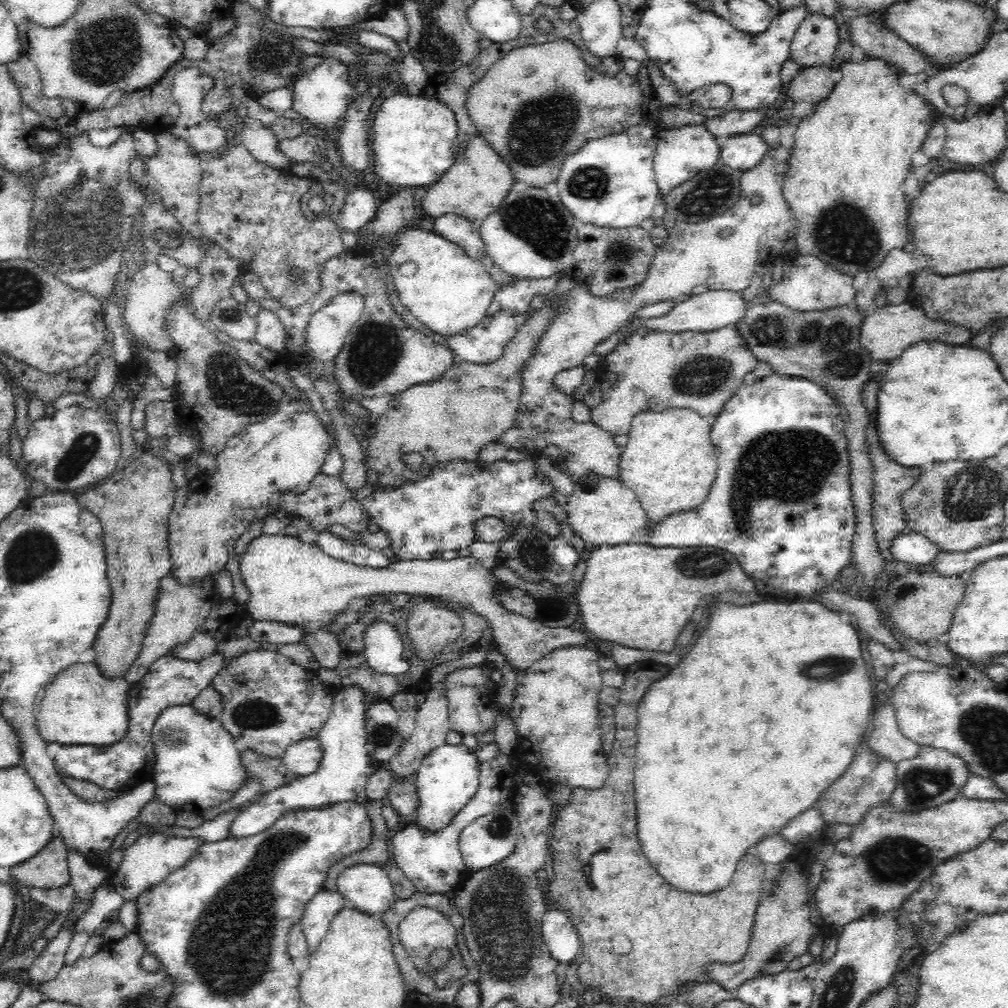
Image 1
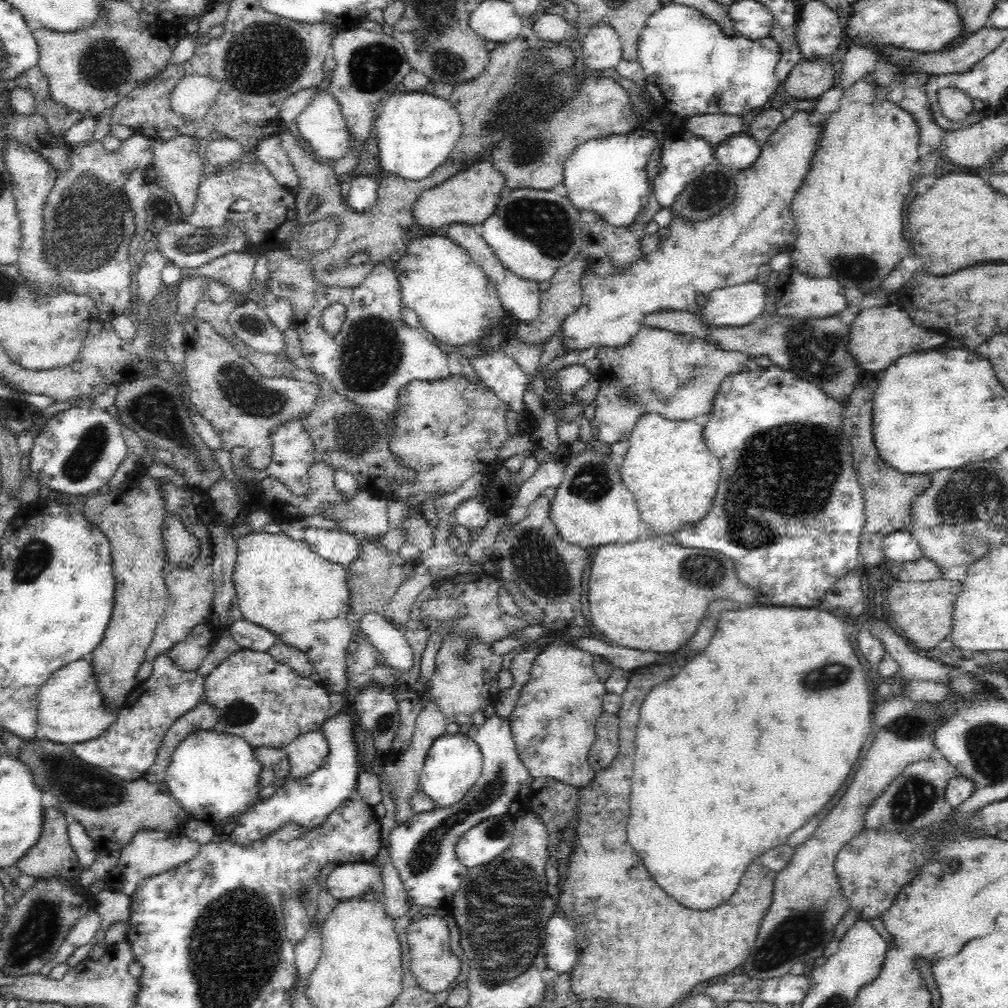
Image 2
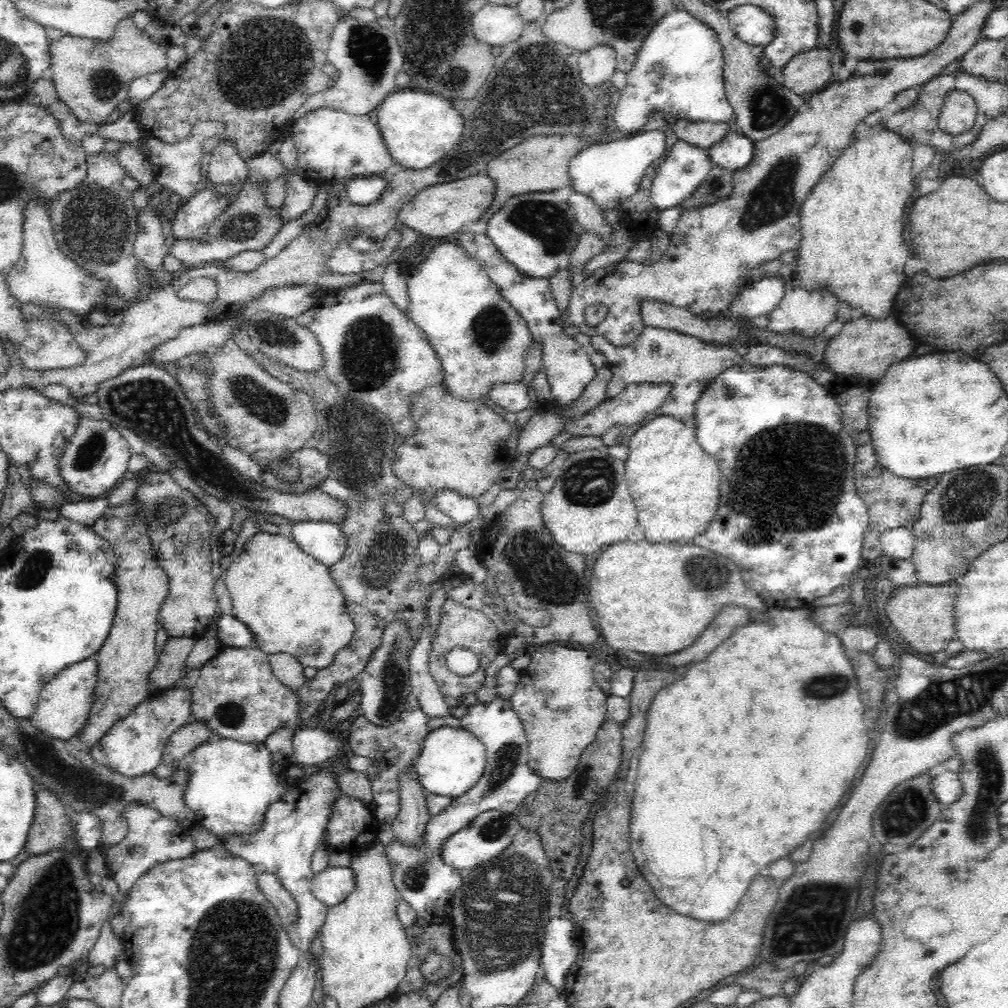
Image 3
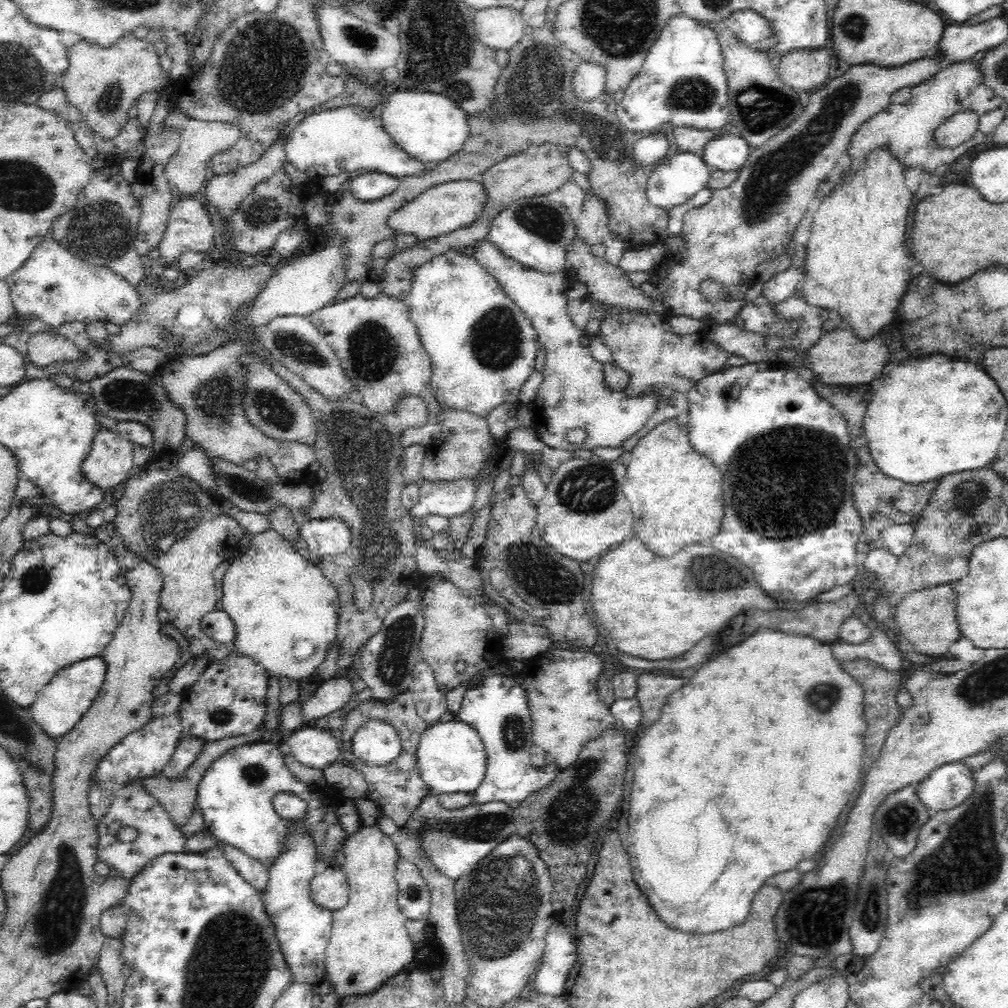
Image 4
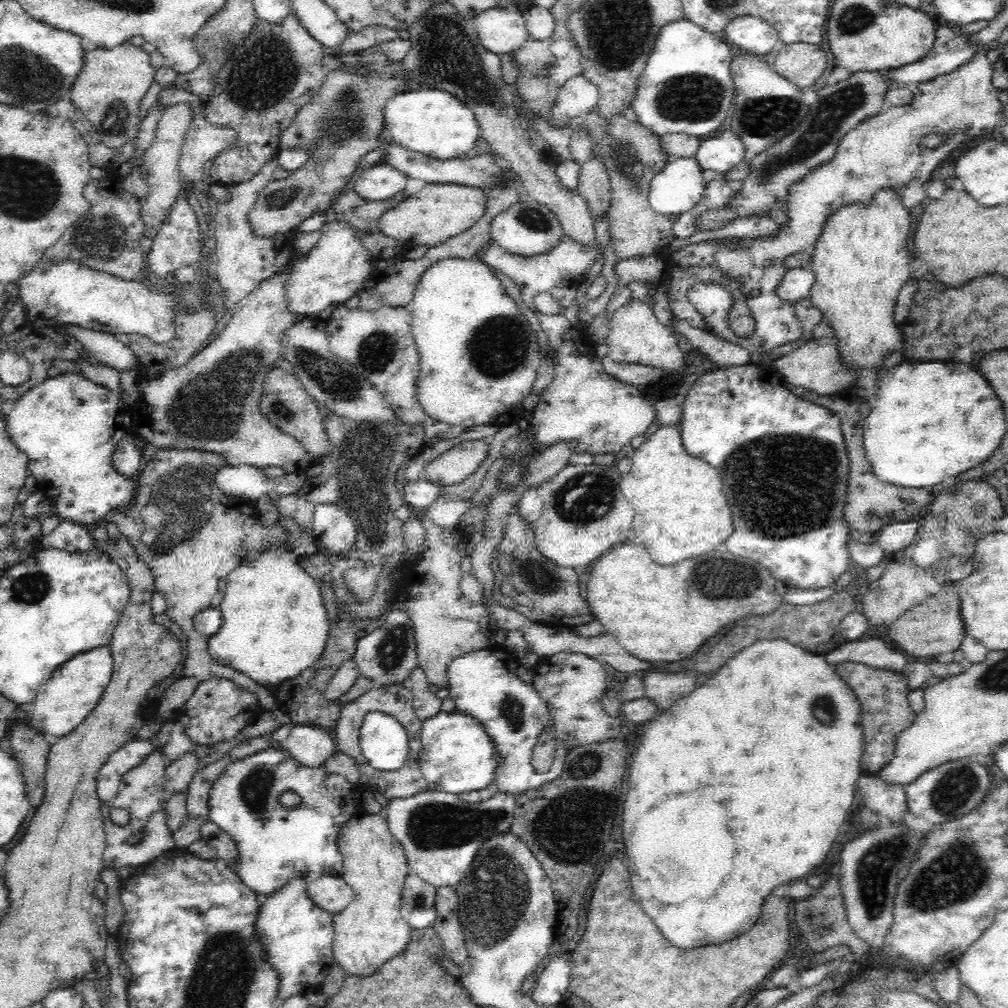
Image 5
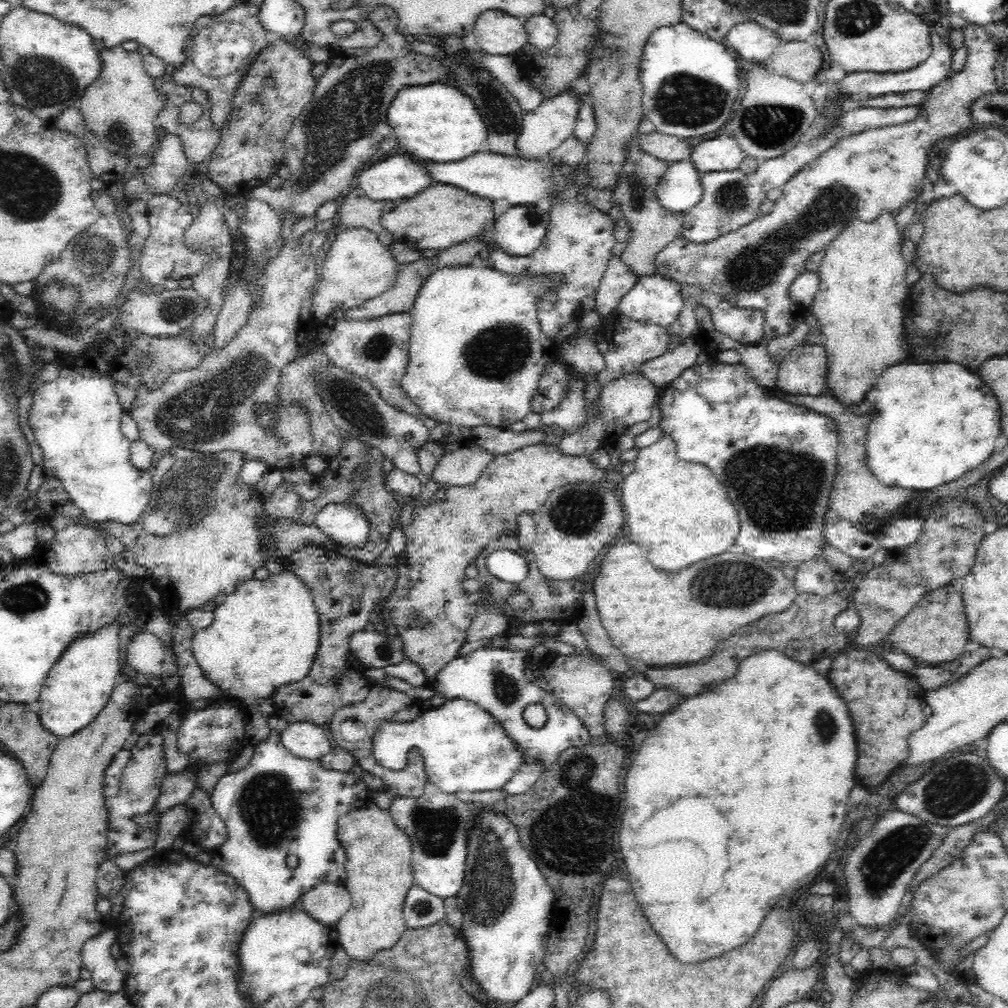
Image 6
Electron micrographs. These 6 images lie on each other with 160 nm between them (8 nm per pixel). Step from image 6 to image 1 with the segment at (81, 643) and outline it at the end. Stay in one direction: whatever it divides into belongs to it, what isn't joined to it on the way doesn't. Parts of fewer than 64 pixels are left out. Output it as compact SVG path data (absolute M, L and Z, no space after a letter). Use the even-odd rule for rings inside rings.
M93 663L72 664L50 680L36 711L36 726L46 743L110 748L129 734L128 700L131 684L124 677L104 676Z

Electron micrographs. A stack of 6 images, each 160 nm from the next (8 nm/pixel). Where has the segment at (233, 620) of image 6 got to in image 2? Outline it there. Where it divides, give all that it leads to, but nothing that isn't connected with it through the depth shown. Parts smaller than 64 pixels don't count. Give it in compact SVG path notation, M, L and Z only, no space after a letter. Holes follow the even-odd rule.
M220 479L212 488L209 488L208 497L213 504L215 519L237 533L237 558L234 570L232 570L232 585L234 585L235 595L238 595L236 603L242 611L243 619L272 632L277 636L277 642L282 642L304 652L320 676L320 683L327 689L328 694L340 694L342 692L344 694L347 688L345 675L347 648L354 634L347 620L351 600L350 572L347 572L347 567L323 559L318 553L312 552L306 541L294 541L285 533L246 532L242 530L248 513L242 511L241 500L236 495L230 481Z

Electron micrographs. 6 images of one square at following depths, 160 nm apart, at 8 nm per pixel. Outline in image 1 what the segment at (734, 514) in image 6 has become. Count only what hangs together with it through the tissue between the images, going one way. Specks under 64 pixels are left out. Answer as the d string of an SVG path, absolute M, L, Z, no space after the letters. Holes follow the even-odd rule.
M667 408L636 413L631 420L628 444L622 448L619 478L622 485L634 491L647 518L655 523L672 513L692 510L706 498L716 478L717 454L710 438L711 420L689 408Z

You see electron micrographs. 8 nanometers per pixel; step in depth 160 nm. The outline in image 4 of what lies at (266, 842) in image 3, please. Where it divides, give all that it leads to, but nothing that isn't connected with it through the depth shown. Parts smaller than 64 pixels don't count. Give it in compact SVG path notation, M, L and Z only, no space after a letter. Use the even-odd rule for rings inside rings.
M282 792L273 798L276 814L289 823L289 836L282 841L282 852L269 869L269 880L261 894L267 915L275 925L276 940L279 941L287 967L291 969L292 983L315 985L327 978L325 950L332 928L332 911L312 900L309 884L318 873L315 841L302 822L307 804L297 794Z

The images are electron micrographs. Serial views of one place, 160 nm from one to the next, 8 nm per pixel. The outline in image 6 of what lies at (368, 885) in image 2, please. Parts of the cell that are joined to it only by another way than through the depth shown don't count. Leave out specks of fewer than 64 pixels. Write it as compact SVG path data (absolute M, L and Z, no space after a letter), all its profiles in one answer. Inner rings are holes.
M322 883L301 896L300 907L323 925L332 925L351 907L351 896L344 886Z

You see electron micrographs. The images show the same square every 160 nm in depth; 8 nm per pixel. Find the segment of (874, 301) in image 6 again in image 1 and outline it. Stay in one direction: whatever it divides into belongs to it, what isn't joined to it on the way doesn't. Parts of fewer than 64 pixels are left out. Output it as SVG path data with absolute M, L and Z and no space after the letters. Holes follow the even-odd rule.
M864 55L857 61L851 58L842 62L840 70L843 77L826 100L796 122L782 191L797 220L794 252L812 254L825 264L855 276L864 270L872 272L888 252L904 248L908 242L908 204L902 185L912 171L912 155L920 151L940 113L919 87L906 88L900 80L902 70L884 57Z

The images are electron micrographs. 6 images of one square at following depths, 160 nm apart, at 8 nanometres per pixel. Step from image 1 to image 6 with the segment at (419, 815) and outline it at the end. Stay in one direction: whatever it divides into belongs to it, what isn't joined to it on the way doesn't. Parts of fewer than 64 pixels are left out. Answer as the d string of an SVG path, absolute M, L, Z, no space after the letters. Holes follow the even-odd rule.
M446 699L438 707L422 711L411 723L382 723L373 737L373 755L381 767L402 770L407 752L418 747L425 764L428 782L452 795L458 791L498 790L525 764L517 744L488 711L466 699Z

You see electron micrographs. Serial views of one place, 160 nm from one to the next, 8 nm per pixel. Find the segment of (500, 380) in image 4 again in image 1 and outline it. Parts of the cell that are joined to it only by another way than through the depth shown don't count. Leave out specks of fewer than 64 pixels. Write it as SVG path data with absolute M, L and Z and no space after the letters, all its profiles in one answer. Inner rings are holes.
M433 230L402 232L398 241L386 249L385 259L388 273L393 277L393 283L402 306L406 310L410 310L414 314L414 318L438 334L453 335L472 328L487 313L487 308L496 292L496 281L487 269L478 261L473 260L459 245L446 240ZM404 264L414 264L416 272L410 276L402 274L400 268Z

